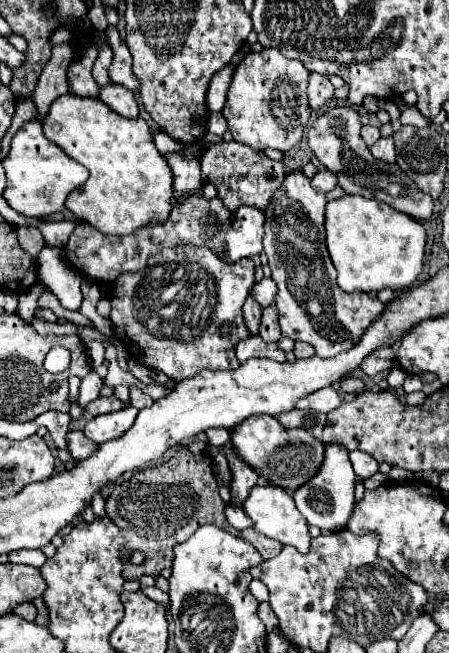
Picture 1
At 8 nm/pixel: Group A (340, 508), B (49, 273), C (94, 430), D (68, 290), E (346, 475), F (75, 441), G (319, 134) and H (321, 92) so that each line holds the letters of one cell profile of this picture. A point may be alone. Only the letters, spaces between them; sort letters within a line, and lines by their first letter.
A E
B D
C
F
G
H

